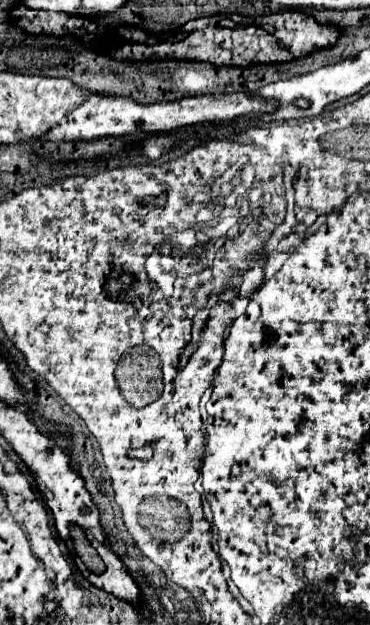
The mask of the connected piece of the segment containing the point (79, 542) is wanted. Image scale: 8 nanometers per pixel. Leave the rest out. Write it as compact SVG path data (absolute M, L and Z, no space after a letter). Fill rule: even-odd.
M73 529L71 537L73 537L75 551L77 551L77 555L81 557L81 561L87 565L87 569L93 571L93 573L103 573L105 565L103 565L101 557L95 553L95 549L89 545L89 541L85 539L85 535L83 535L79 529Z

